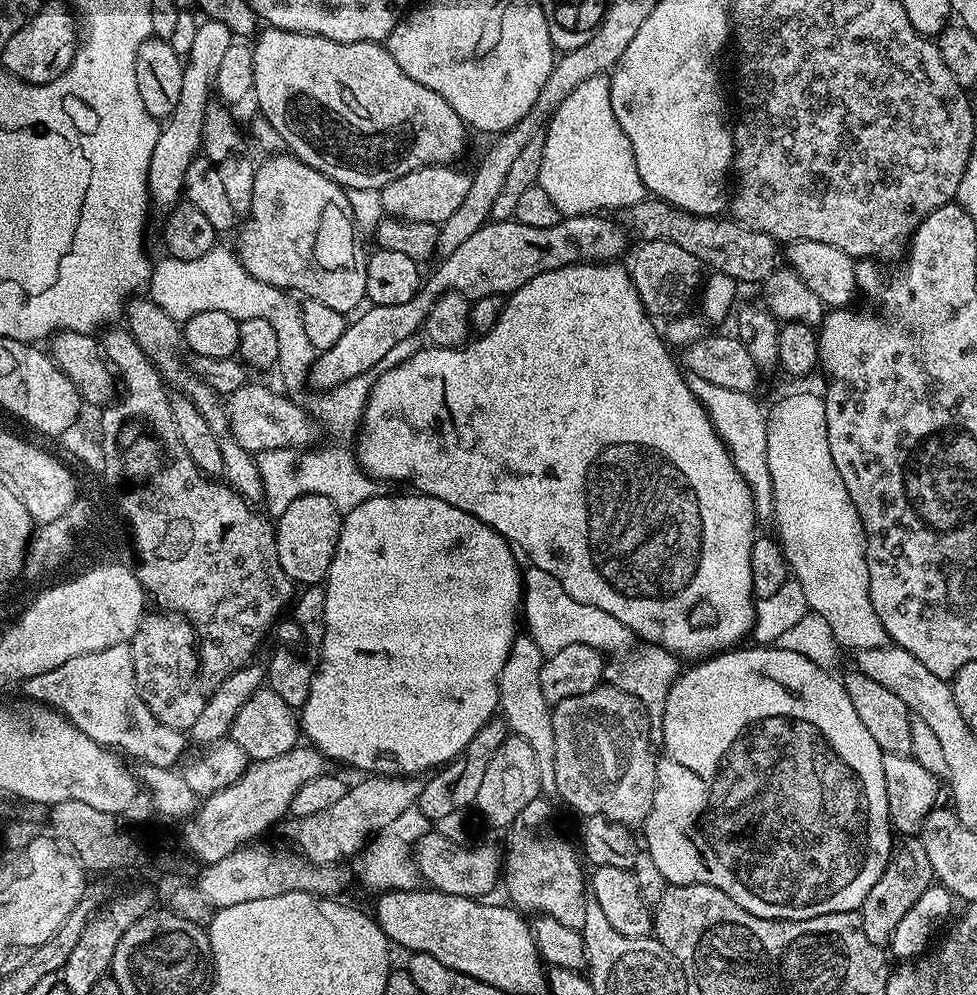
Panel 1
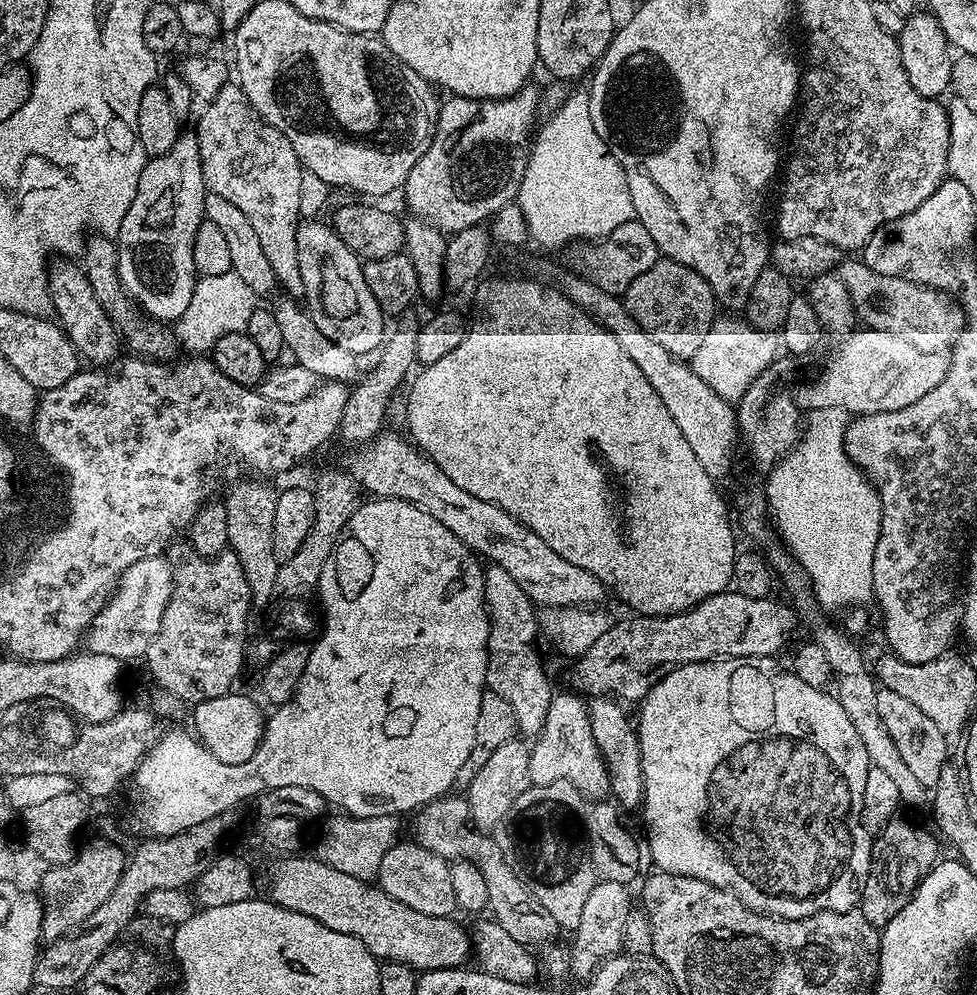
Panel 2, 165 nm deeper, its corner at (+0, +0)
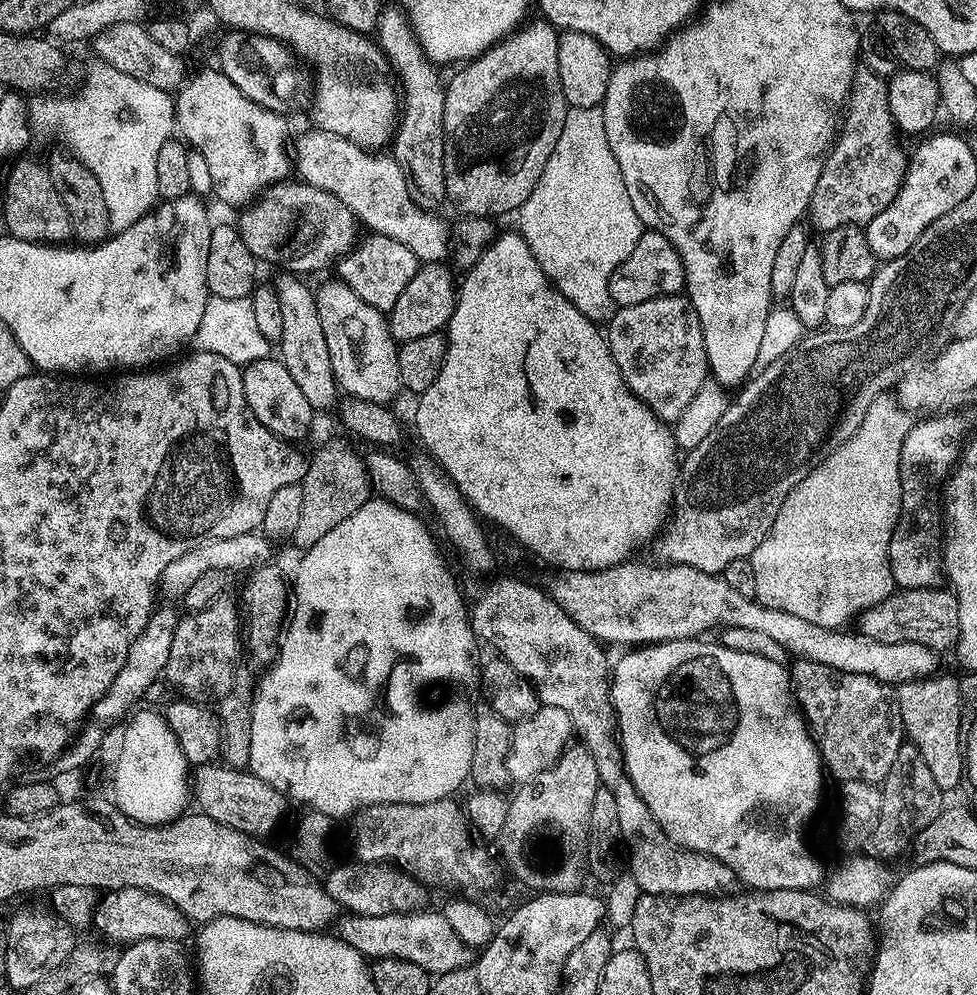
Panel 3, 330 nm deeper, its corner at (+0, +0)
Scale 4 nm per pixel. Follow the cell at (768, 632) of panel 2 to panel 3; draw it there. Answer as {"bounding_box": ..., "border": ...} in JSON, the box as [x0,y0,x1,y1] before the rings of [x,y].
{"bounding_box":[858,587,958,654],"border":[[[943,587],[906,588],[893,591],[882,602],[871,605],[858,616],[858,631],[863,636],[877,639],[884,643],[921,643],[930,647],[937,654],[943,648],[951,649],[958,634],[958,602],[955,591],[943,592]]]}

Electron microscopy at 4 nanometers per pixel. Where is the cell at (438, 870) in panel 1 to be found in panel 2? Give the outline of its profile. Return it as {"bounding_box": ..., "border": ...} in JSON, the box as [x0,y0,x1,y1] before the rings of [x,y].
{"bounding_box":[378,842,458,916],"border":[[[397,842],[393,848],[386,850],[386,858],[382,858],[378,887],[390,894],[390,898],[410,906],[410,910],[418,910],[418,914],[452,916],[458,907],[449,867],[449,861],[443,856],[426,850],[420,844]]]}

